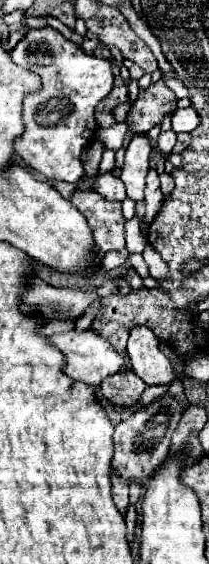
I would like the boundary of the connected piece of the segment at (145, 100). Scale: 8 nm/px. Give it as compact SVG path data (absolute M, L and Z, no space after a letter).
M163 80L151 84L147 90L139 90L135 104L127 114L127 126L135 134L147 134L153 126L159 126L163 116L177 108L177 96L165 86Z

